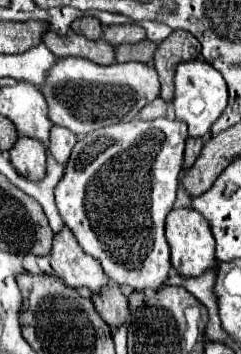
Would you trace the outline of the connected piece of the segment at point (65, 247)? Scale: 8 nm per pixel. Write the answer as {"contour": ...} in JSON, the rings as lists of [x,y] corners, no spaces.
{"contour":[[[67,227],[53,239],[51,267],[55,275],[73,289],[87,287],[91,293],[101,293],[109,283],[99,261],[79,249],[79,243]]]}

